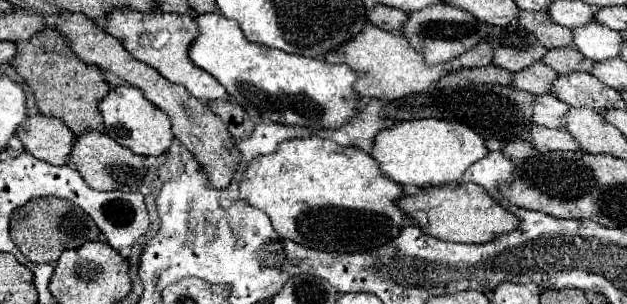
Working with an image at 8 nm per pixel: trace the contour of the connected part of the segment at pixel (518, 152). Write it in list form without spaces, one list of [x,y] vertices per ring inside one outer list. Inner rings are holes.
[[[516,139],[516,141],[508,141],[504,145],[502,153],[504,153],[504,157],[508,157],[512,161],[522,161],[522,159],[528,159],[534,155],[534,147],[528,141]]]

